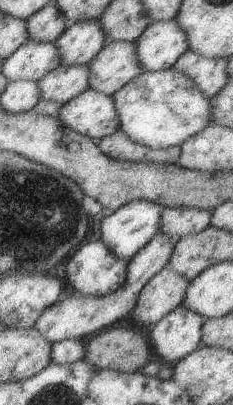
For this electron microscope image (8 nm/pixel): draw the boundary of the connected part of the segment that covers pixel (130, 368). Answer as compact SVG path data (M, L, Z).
M106 328L86 345L82 359L101 369L135 373L148 364L150 342L132 328Z

